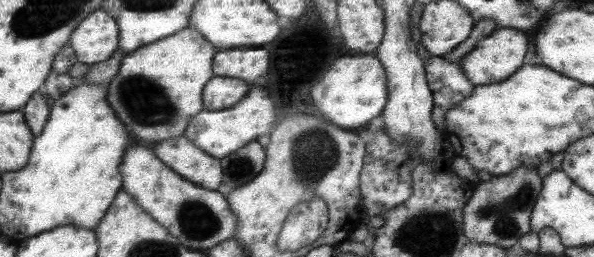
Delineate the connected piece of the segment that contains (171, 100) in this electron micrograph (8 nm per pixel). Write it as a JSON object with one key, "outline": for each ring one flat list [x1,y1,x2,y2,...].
{"outline":[[189,26,176,35,141,47,125,55,118,74,107,84,110,105,118,108,117,116,140,140,162,142,182,136,194,116,205,110,204,90,215,75,216,54,216,46]]}

